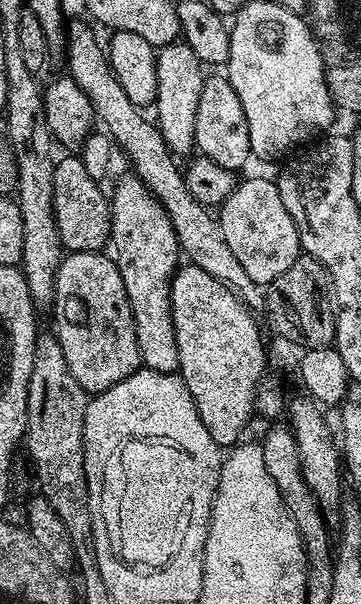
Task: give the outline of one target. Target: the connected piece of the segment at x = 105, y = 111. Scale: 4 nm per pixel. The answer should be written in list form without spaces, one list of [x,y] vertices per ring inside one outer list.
[[[72,21],[67,28],[65,57],[67,57],[67,66],[71,69],[68,70],[69,77],[89,96],[89,102],[93,104],[96,119],[102,125],[103,122],[107,125],[104,126],[106,133],[111,135],[116,147],[121,148],[122,153],[123,150],[127,153],[128,158],[135,165],[134,173],[146,181],[148,188],[151,189],[151,193],[166,208],[167,215],[170,216],[173,228],[177,232],[177,240],[179,241],[182,257],[190,265],[201,268],[201,272],[209,272],[209,276],[213,276],[218,282],[225,284],[225,288],[233,291],[247,305],[248,310],[252,312],[266,311],[267,296],[264,287],[260,283],[254,282],[249,277],[249,272],[245,272],[245,268],[241,268],[241,260],[237,260],[237,256],[233,256],[233,248],[229,248],[229,243],[225,240],[225,232],[221,232],[221,224],[218,217],[191,195],[187,187],[184,171],[181,169],[181,166],[175,163],[178,162],[176,155],[172,154],[171,149],[165,144],[158,125],[150,117],[147,119],[143,115],[146,113],[141,112],[140,107],[135,106],[133,100],[129,100],[129,96],[125,96],[124,90],[121,89],[121,84],[117,84],[117,76],[113,72],[111,61],[107,58],[104,43],[102,41],[99,43],[99,38],[95,35],[96,27],[90,21],[87,22]]]

